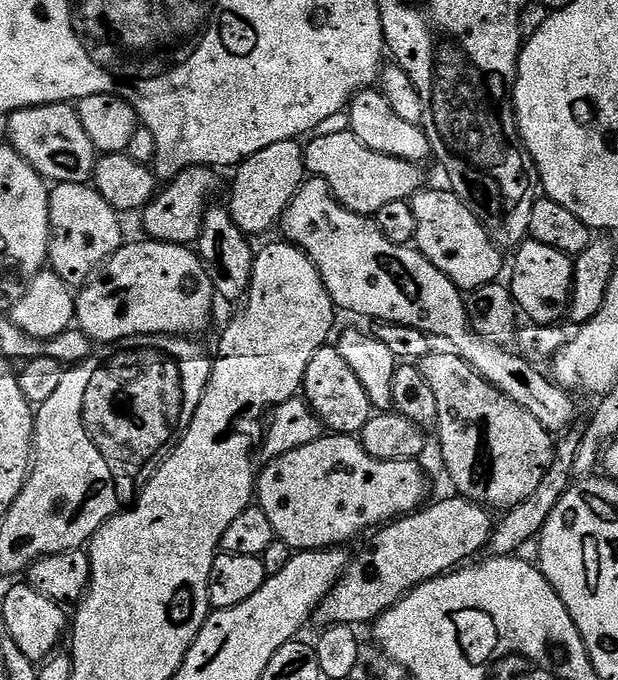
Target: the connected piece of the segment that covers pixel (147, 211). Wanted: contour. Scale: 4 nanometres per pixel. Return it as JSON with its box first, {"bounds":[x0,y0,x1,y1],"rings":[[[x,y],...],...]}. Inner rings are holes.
{"bounds":[142,166,217,245],"rings":[[[189,166],[185,172],[175,173],[168,185],[161,187],[152,201],[142,210],[144,228],[153,240],[164,244],[195,245],[200,237],[204,214],[210,207],[208,199],[212,196],[212,187],[216,184],[217,173],[210,168],[194,168]]]}

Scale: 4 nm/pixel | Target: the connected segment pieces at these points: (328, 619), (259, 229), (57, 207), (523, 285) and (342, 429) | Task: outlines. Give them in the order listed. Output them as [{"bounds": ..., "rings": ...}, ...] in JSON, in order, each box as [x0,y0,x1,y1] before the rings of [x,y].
[{"bounds":[314,494,493,626],"rings":[[[459,494],[453,497],[453,500],[429,503],[383,525],[375,533],[377,536],[372,545],[349,563],[340,581],[328,591],[328,597],[314,613],[315,623],[320,623],[320,626],[371,625],[419,584],[446,576],[465,562],[479,557],[479,552],[489,547],[492,538],[493,513],[484,505],[466,500]]]},{"bounds":[230,139,306,238],"rings":[[[299,139],[274,142],[266,150],[258,150],[249,160],[235,169],[236,181],[232,184],[230,211],[236,225],[249,237],[257,238],[263,232],[275,229],[290,202],[300,191],[306,179],[304,149]]]},{"bounds":[48,183,125,286],"rings":[[[91,183],[56,184],[48,194],[48,264],[70,286],[82,286],[125,243],[121,217]]]},{"bounds":[510,238,573,325],"rings":[[[531,238],[525,239],[515,249],[516,261],[512,264],[512,284],[510,291],[516,301],[517,309],[537,325],[559,325],[565,319],[569,300],[572,299],[573,261],[565,252],[554,250]]]},{"bounds":[302,346,374,434],"rings":[[[334,346],[320,348],[318,354],[310,358],[302,395],[314,414],[324,423],[325,429],[332,434],[358,434],[374,414],[370,398],[366,398],[366,390],[362,390],[362,382],[358,382],[354,370],[350,370],[350,365]]]}]

